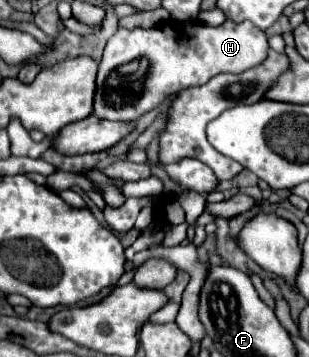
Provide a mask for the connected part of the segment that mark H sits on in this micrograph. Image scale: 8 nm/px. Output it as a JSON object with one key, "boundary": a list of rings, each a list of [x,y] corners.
{"boundary":[[[167,21],[163,31],[119,29],[107,43],[97,73],[93,115],[107,121],[137,121],[169,95],[203,85],[219,73],[243,73],[267,59],[268,38],[253,23],[225,21],[219,27]]]}

